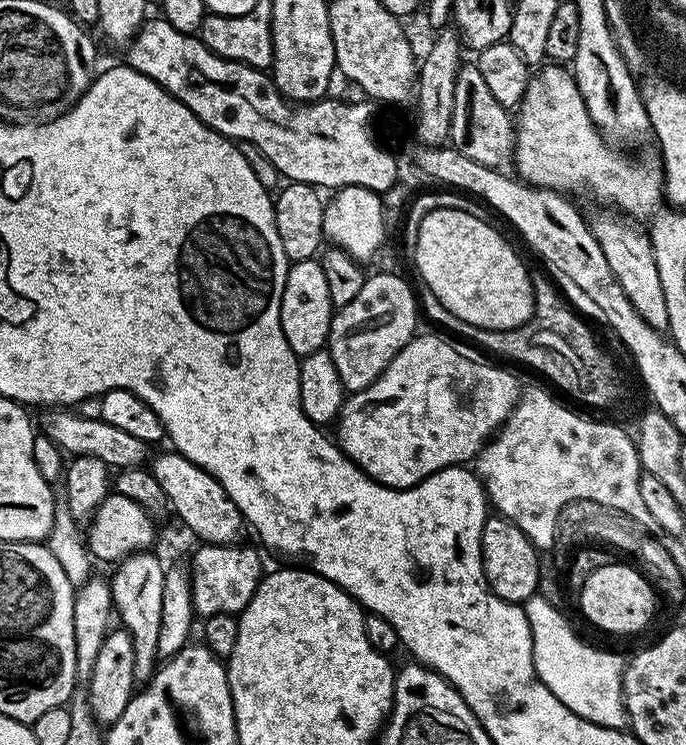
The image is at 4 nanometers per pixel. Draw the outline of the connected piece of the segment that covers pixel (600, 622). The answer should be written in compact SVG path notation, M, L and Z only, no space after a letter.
M613 562L594 570L586 578L585 584L578 591L580 612L594 627L604 632L640 632L651 622L658 596L649 577L639 567L636 568Z

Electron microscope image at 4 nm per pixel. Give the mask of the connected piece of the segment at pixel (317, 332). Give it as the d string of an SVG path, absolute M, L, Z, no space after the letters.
M319 259L295 261L288 269L288 277L282 290L280 325L286 342L297 358L314 354L328 343L328 331L334 315L330 302L330 290L326 287L326 274Z

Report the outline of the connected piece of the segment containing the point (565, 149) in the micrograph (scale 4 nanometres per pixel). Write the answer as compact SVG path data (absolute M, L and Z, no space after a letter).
M555 62L549 63L547 66L541 67L539 69L540 72L531 77L528 81L528 90L524 93L524 99L522 101L522 109L524 108L524 113L521 114L520 120L518 116L518 124L519 127L516 128L516 146L514 149L514 165L516 164L516 168L521 172L519 175L521 177L526 178L527 183L538 187L538 188L551 188L554 192L559 192L561 194L567 193L567 188L589 188L590 191L593 192L594 195L597 196L600 200L605 200L608 205L613 209L619 210L621 213L627 214L632 218L640 218L636 216L644 216L647 214L651 208L656 208L659 206L660 202L662 204L662 184L661 181L655 180L654 177L651 176L650 173L647 172L646 169L643 168L642 165L639 164L638 161L632 161L630 157L623 156L620 151L617 150L605 137L602 135L599 128L596 127L595 124L592 123L590 117L588 117L588 111L586 110L586 106L584 105L584 99L582 98L582 94L578 90L578 86L576 85L576 80L572 77L571 71L567 67L561 66Z

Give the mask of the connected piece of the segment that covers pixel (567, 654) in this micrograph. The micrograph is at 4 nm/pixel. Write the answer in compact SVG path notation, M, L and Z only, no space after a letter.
M537 594L523 605L524 612L530 622L532 631L532 657L536 667L536 676L544 683L574 714L594 722L598 726L607 728L623 729L628 724L628 712L624 708L624 669L626 667L625 657L620 657L616 652L603 652L592 644L576 637L574 629L568 625L568 620L548 600L543 600L543 595Z

